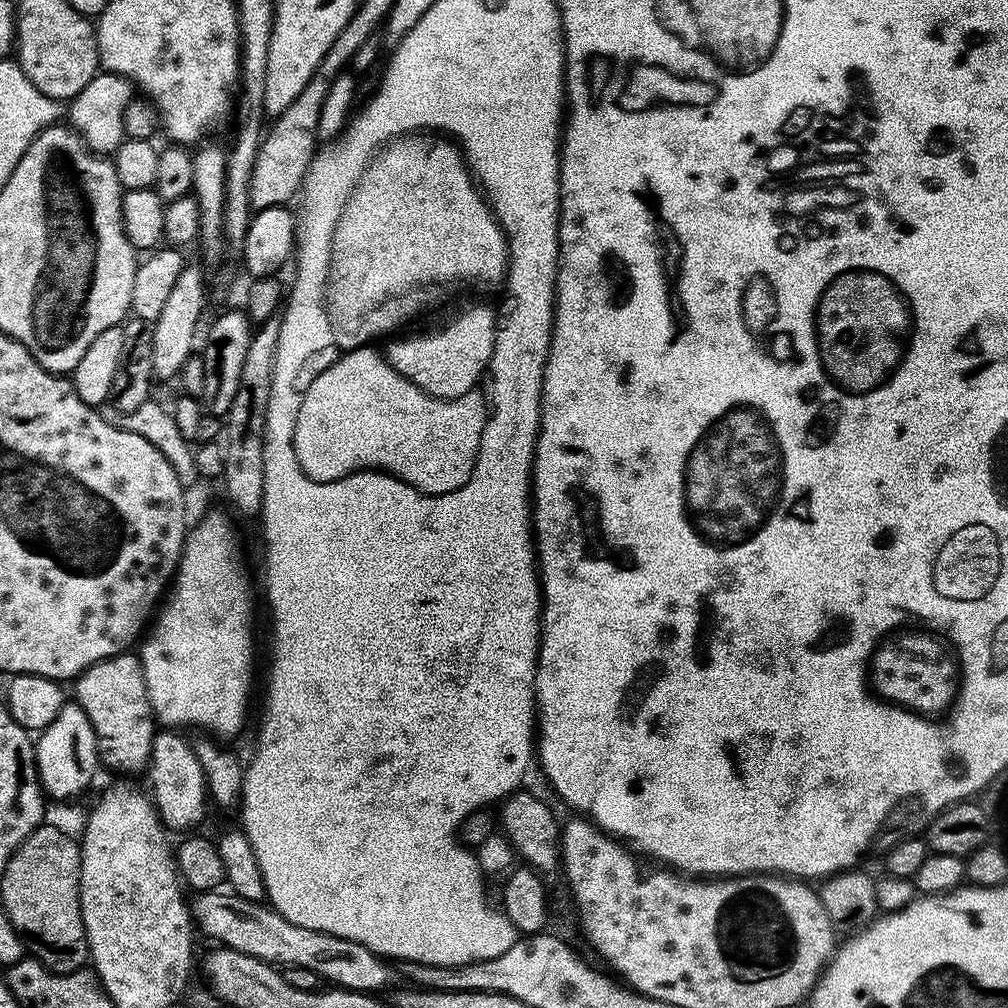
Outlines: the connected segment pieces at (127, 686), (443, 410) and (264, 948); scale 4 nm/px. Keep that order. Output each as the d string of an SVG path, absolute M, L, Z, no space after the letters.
M127 651L108 660L100 660L75 677L75 684L74 700L86 718L90 718L99 759L120 772L143 773L149 767L152 739L157 734L158 721L152 715L139 655Z
M374 348L349 349L316 375L303 389L297 425L296 451L308 478L316 482L343 480L351 472L377 470L396 476L429 496L452 493L466 481L484 436L487 399L473 390L448 400L434 397L393 368Z
M220 890L199 893L190 904L195 927L216 940L215 943L276 966L311 970L317 979L326 979L327 983L337 987L378 992L387 984L390 978L387 963L364 944L298 926L261 901L244 899L230 892L222 893Z

